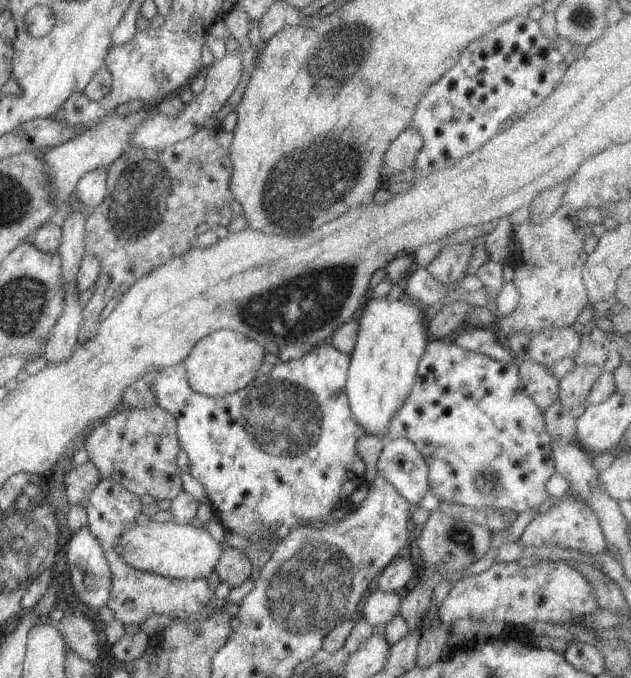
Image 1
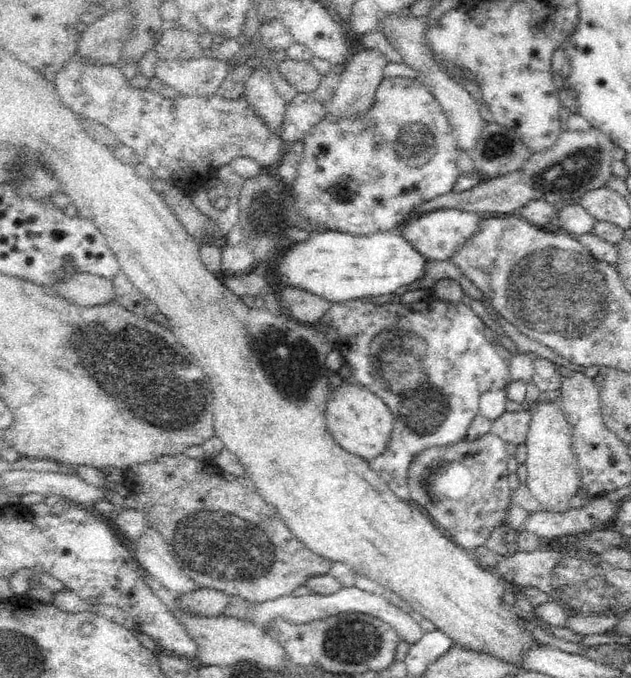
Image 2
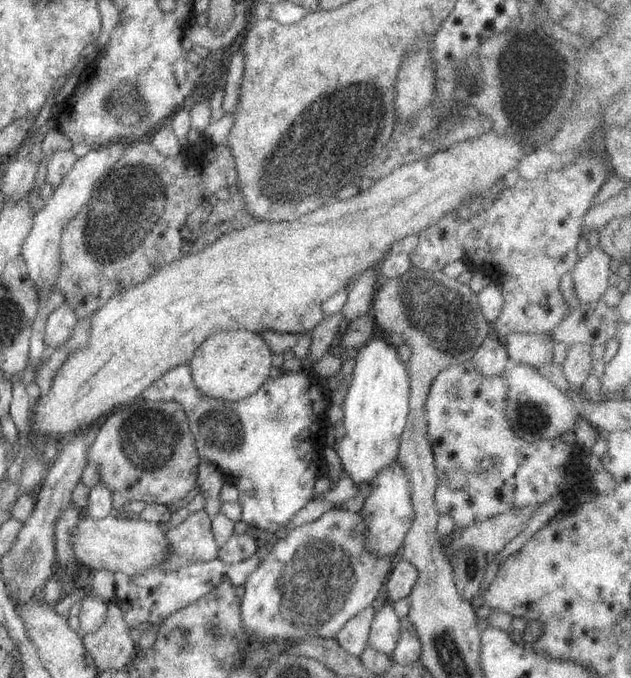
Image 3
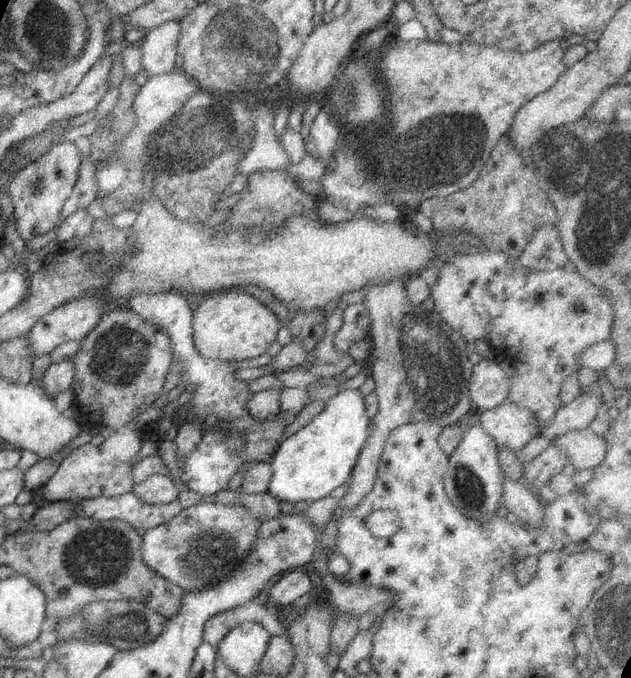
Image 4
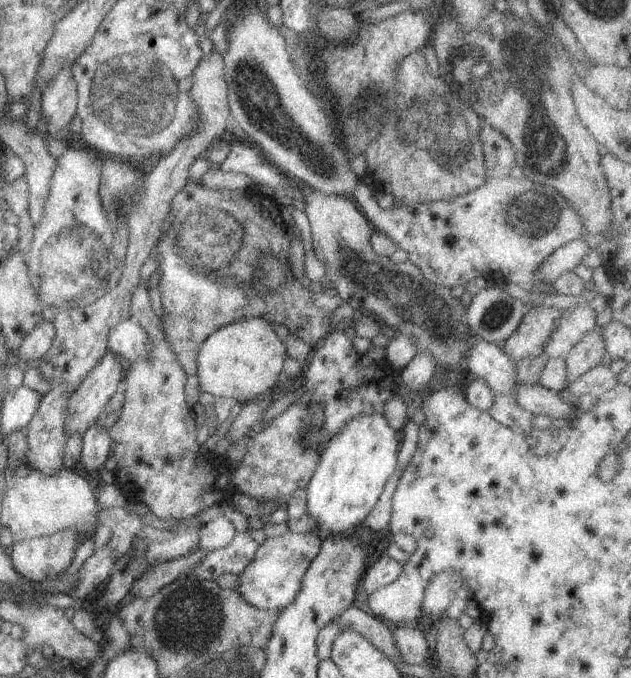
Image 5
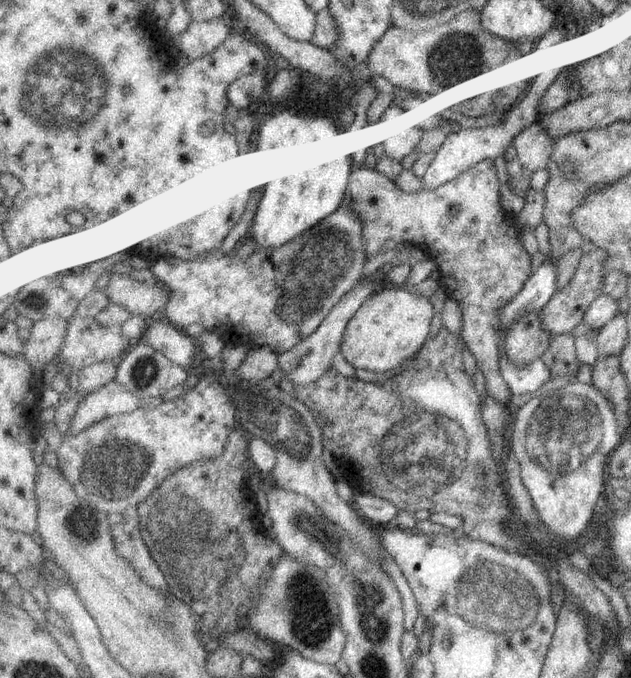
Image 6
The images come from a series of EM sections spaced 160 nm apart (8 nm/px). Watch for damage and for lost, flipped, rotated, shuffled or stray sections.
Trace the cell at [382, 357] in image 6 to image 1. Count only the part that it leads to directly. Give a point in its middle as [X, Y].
[223, 363]

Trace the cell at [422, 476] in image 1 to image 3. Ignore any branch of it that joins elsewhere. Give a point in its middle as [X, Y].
[389, 510]

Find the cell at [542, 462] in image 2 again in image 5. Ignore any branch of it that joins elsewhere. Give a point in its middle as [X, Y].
[36, 505]

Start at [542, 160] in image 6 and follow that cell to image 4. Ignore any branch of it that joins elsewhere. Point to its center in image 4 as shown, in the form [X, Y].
[3, 488]

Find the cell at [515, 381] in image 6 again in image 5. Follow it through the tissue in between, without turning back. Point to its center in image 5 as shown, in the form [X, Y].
[129, 341]

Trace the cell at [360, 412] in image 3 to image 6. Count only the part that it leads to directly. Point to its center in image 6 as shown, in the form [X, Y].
[304, 179]

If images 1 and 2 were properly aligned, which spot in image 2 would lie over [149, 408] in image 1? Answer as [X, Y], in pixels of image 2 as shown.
[420, 486]

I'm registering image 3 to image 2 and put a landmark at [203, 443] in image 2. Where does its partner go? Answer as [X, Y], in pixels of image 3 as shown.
[232, 211]

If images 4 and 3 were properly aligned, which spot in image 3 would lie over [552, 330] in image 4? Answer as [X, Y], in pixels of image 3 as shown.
[525, 230]

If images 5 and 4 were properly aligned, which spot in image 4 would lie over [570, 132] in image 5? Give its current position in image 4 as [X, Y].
[629, 242]

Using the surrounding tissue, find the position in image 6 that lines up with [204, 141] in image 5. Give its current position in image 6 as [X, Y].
[423, 547]

